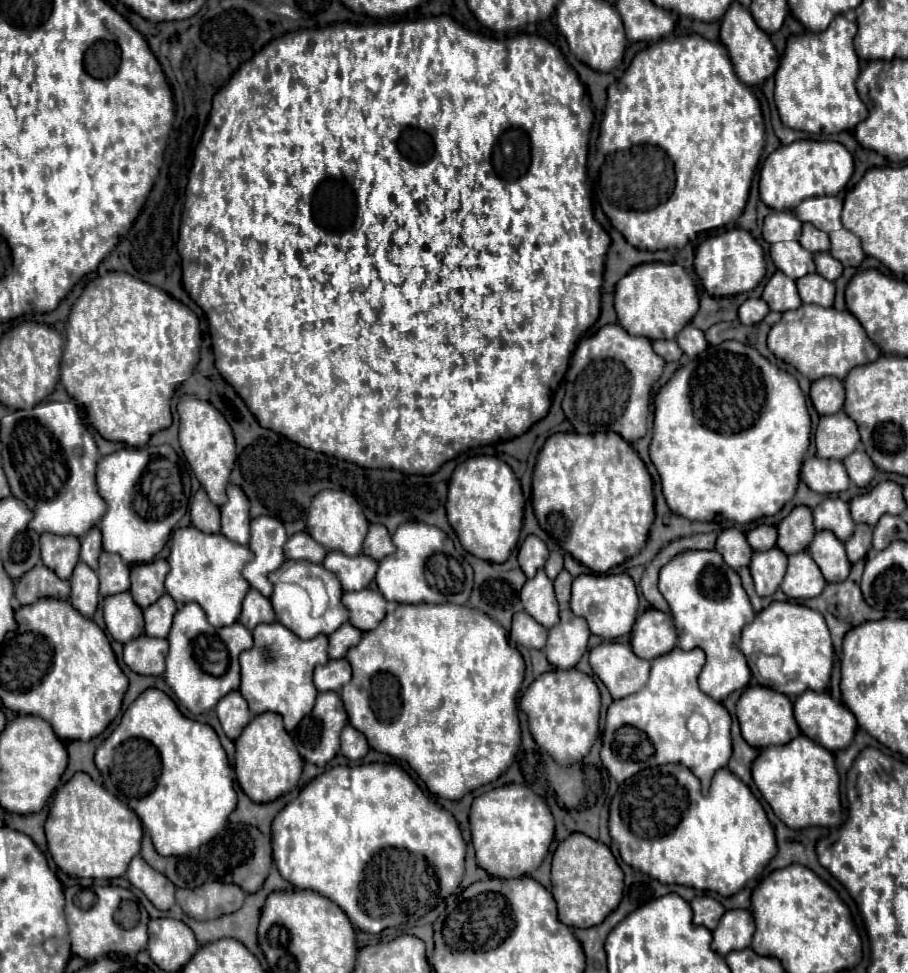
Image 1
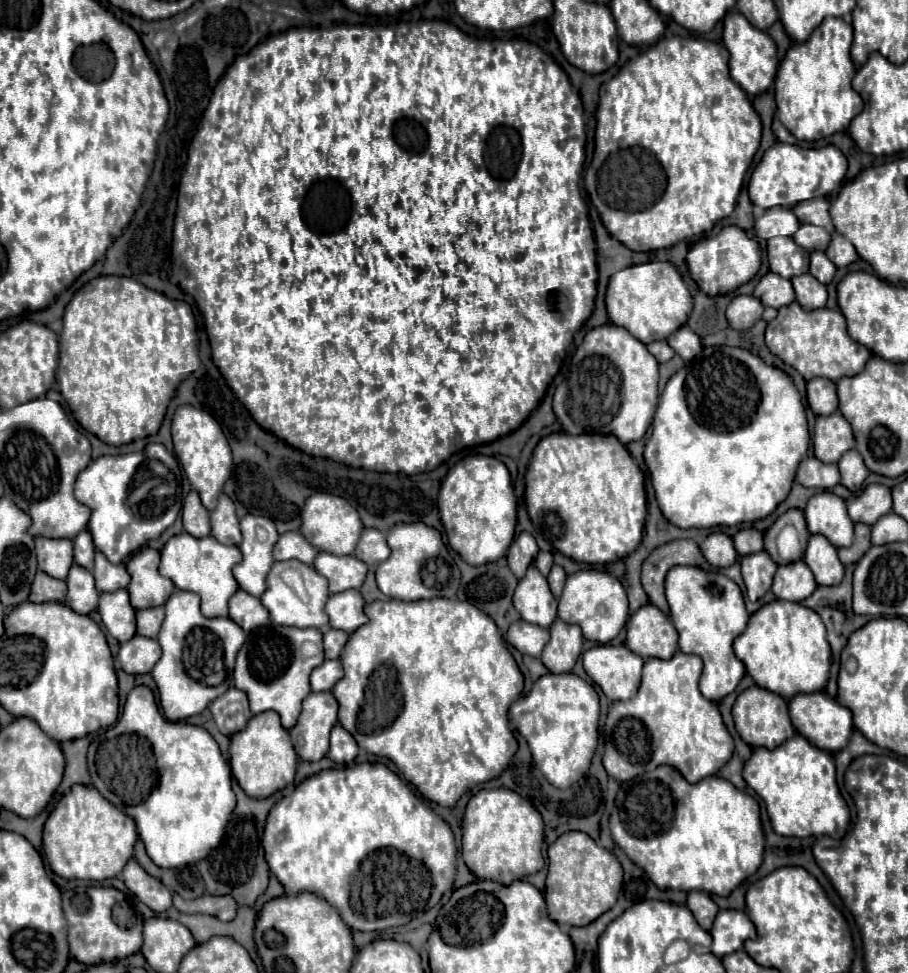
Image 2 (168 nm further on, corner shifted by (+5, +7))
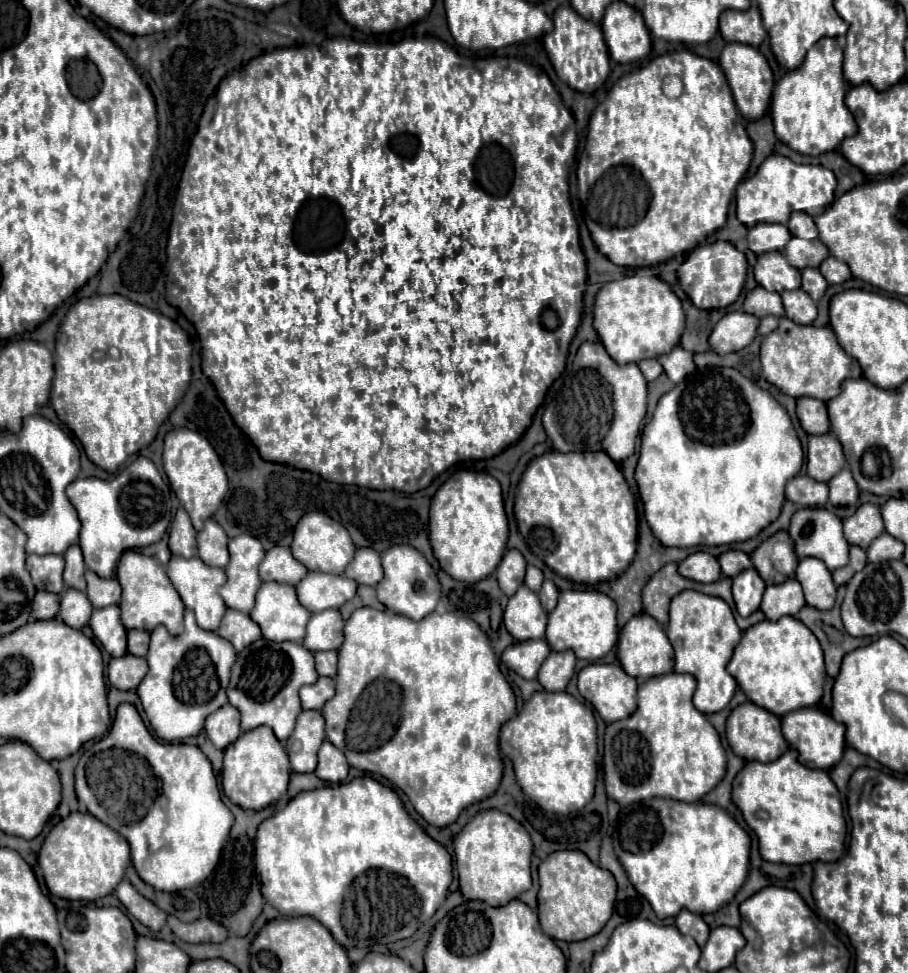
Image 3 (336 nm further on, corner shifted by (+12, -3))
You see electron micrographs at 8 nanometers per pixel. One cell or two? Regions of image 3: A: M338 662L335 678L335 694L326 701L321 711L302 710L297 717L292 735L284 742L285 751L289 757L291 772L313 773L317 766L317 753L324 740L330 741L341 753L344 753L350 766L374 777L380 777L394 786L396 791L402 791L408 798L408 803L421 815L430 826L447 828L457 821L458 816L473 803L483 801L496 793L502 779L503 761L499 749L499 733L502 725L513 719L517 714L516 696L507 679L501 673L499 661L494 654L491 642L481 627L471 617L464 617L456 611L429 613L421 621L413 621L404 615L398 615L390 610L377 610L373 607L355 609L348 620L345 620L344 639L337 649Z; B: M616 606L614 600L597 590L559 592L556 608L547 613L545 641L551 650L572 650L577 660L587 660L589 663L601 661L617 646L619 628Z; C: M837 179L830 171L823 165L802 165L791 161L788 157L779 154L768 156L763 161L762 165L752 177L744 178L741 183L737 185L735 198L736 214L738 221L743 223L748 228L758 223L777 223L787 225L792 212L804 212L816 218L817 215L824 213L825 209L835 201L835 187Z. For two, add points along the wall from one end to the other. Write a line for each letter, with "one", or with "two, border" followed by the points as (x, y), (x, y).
A: two, border (321, 711), (324, 733), (327, 739)
B: one
C: one

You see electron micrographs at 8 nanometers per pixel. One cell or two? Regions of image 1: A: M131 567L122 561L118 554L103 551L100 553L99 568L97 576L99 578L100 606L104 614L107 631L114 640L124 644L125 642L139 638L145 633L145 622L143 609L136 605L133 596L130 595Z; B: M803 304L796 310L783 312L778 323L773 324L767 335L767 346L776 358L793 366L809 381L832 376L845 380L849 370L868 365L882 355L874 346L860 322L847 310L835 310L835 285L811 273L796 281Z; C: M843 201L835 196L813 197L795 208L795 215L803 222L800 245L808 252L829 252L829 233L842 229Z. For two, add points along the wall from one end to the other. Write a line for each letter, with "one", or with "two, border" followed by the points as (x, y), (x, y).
A: two, border (128, 591), (114, 593), (111, 596), (103, 596), (101, 598)
B: two, border (803, 303), (816, 303), (823, 307), (832, 307)
C: two, border (803, 223), (807, 221), (828, 233)

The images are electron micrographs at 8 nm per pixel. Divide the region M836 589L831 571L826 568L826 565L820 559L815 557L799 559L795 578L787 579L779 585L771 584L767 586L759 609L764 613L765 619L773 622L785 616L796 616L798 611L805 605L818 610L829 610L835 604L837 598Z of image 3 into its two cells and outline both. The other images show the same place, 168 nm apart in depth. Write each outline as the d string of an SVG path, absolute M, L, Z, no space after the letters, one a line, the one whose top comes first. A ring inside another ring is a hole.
M799 559L795 579L803 589L806 605L818 610L833 608L837 598L837 587L834 585L831 571L820 559Z
M795 578L787 579L784 583L766 587L759 607L768 621L778 621L785 616L796 616L805 607L803 589Z

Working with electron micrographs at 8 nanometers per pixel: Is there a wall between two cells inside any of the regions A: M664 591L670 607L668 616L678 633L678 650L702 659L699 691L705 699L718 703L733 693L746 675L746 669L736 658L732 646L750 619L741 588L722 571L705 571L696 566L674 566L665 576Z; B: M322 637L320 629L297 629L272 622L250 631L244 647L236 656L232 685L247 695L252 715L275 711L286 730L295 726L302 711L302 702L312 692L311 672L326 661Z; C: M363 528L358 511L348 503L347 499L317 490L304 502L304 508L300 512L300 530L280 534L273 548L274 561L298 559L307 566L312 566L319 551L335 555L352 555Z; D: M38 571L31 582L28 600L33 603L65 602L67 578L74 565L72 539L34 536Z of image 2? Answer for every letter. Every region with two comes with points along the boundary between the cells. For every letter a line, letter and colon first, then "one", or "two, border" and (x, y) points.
A: one
B: one
C: two, border (300, 530), (299, 532), (302, 536), (317, 552)
D: two, border (38, 570), (43, 570), (63, 580)

